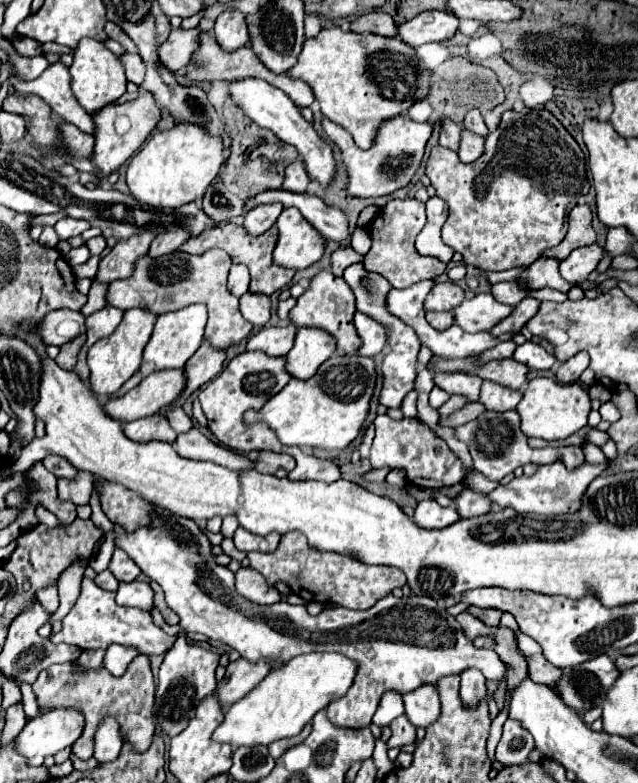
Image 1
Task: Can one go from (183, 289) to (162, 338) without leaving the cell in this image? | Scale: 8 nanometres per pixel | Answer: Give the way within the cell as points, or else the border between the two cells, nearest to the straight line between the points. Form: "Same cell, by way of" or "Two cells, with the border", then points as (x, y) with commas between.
Two cells, with the border (156, 316), (182, 309), (187, 307), (187, 305), (202, 303), (208, 309), (208, 321), (206, 330), (204, 330), (204, 340)

